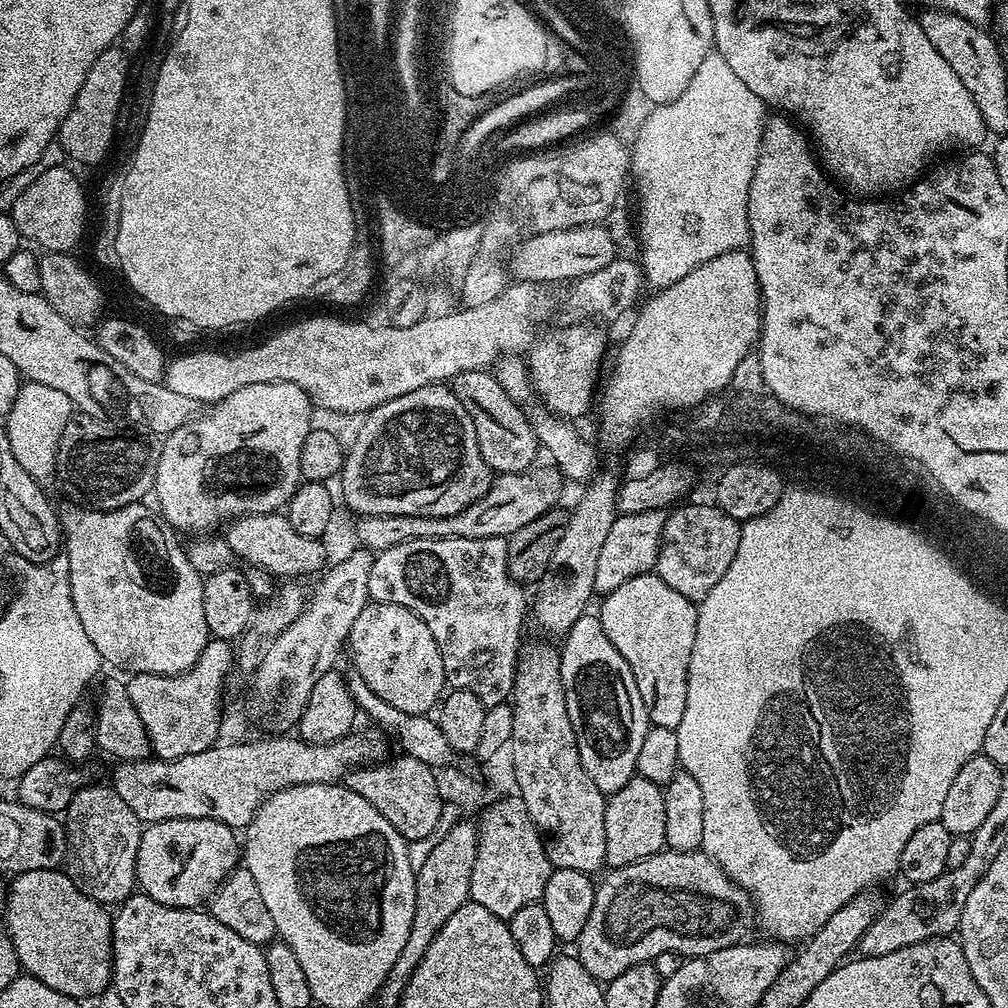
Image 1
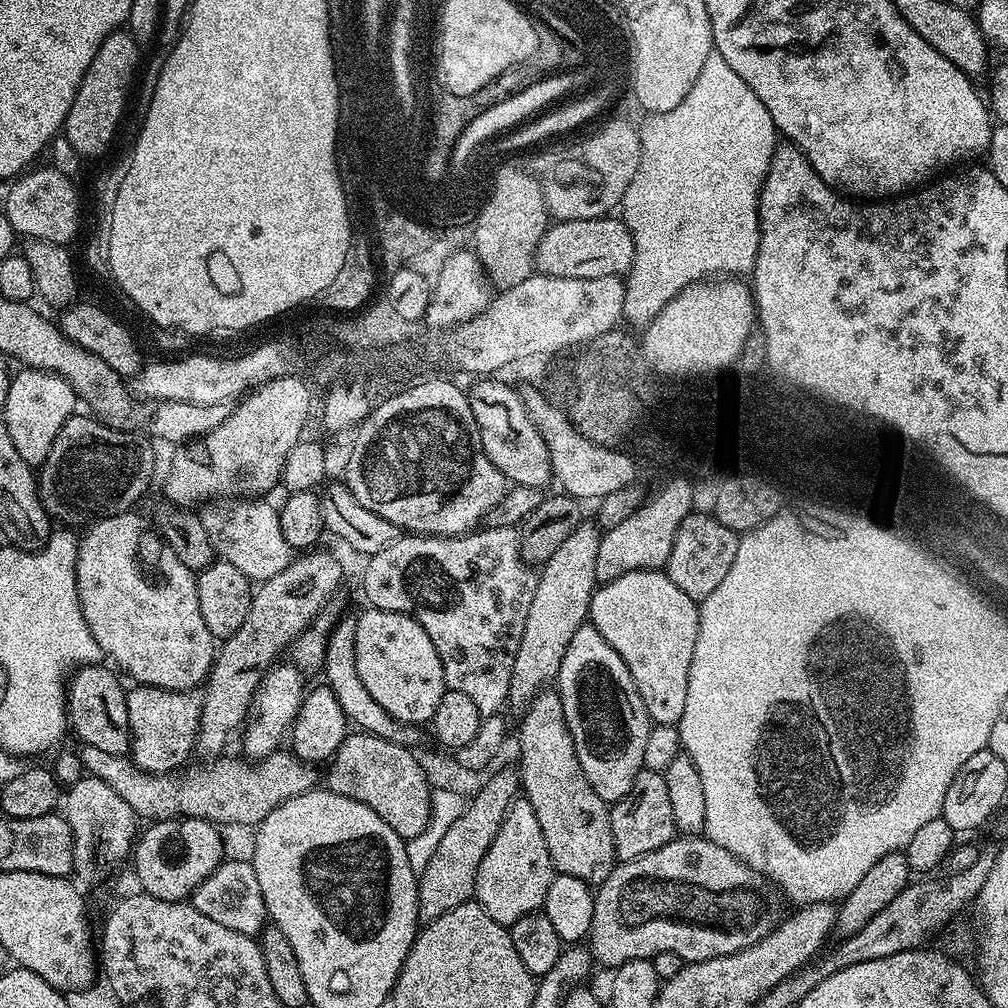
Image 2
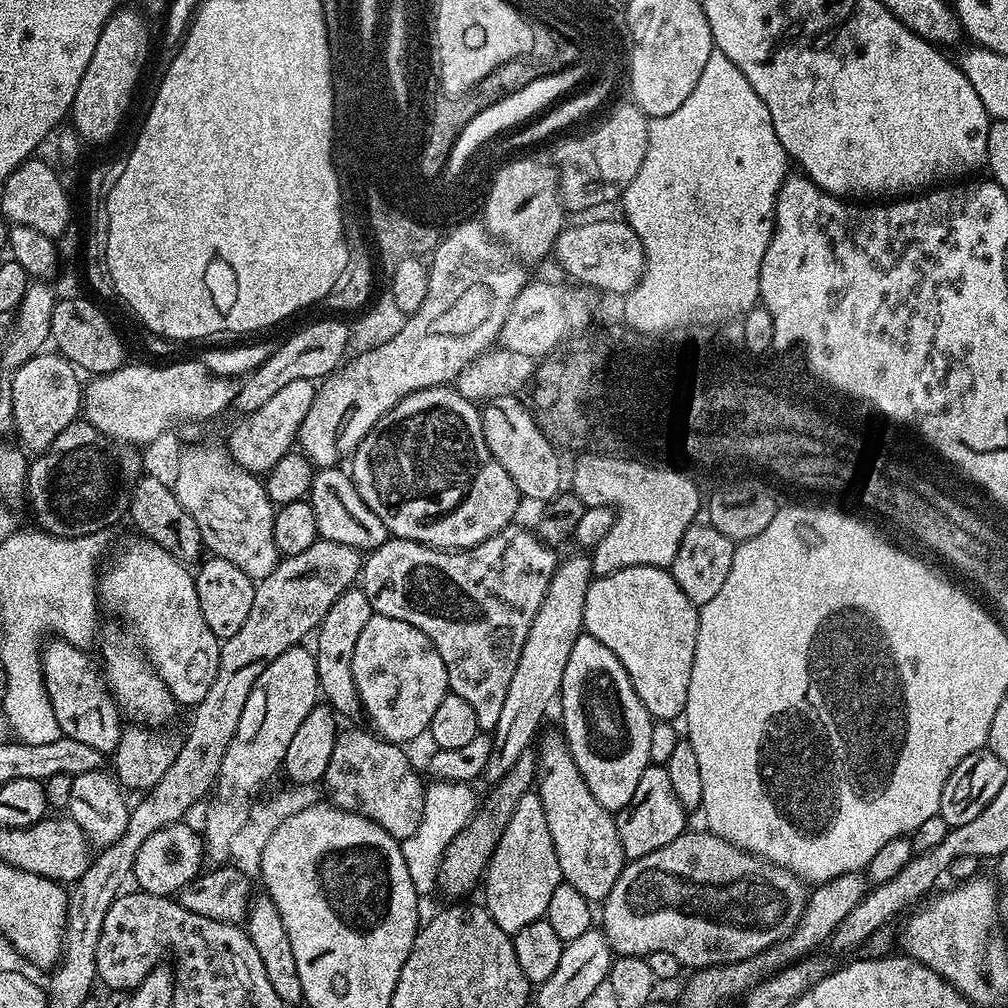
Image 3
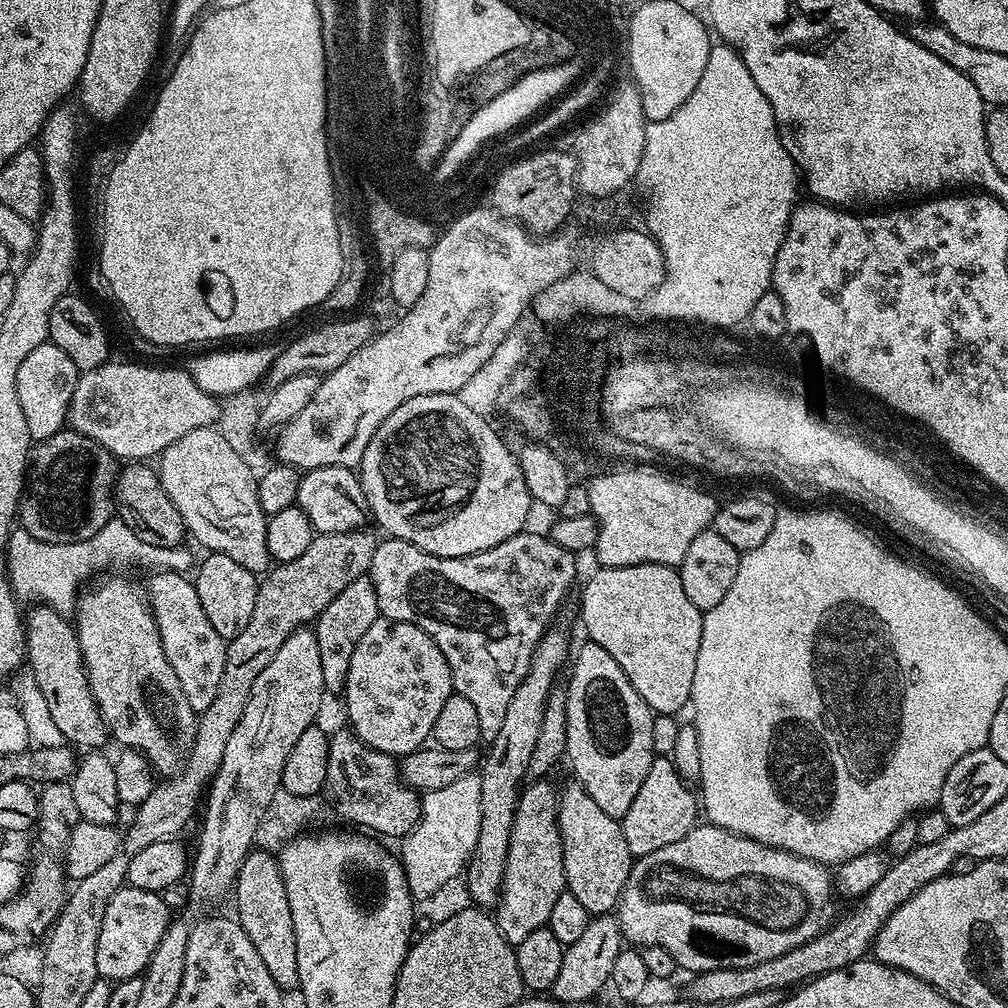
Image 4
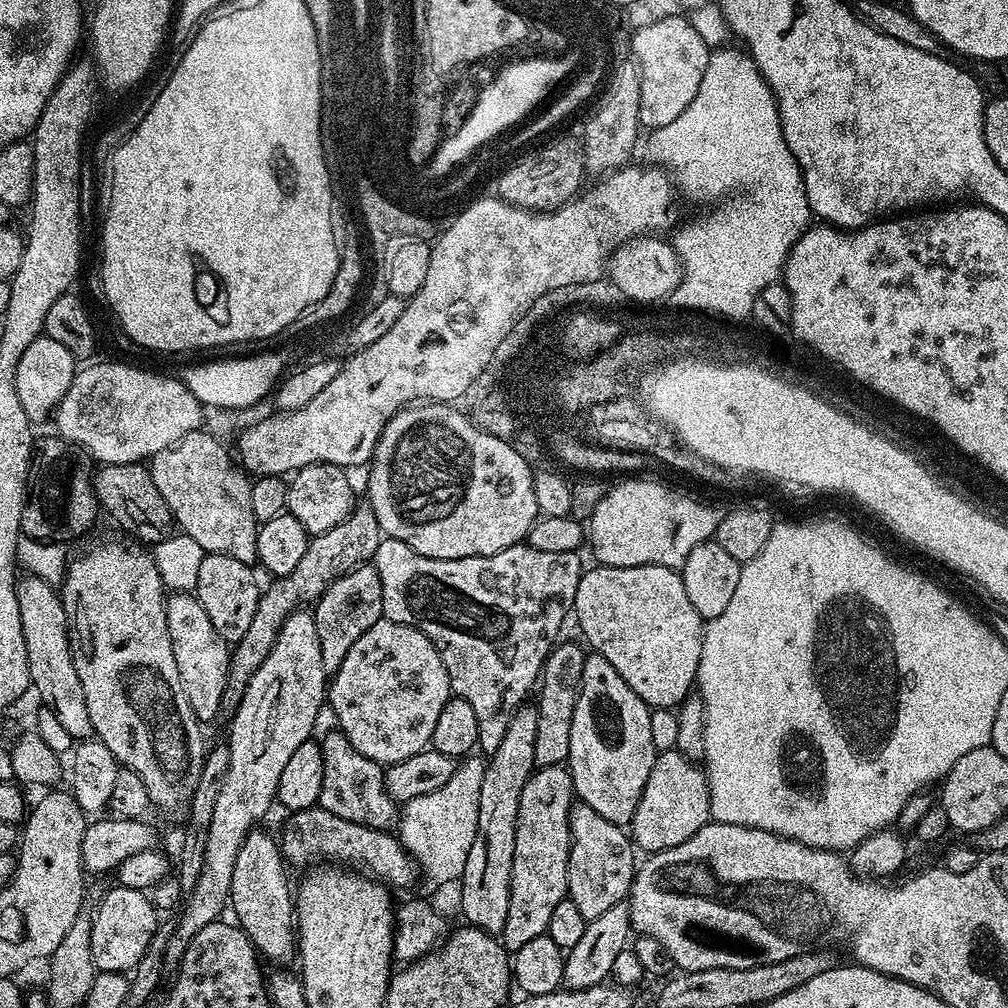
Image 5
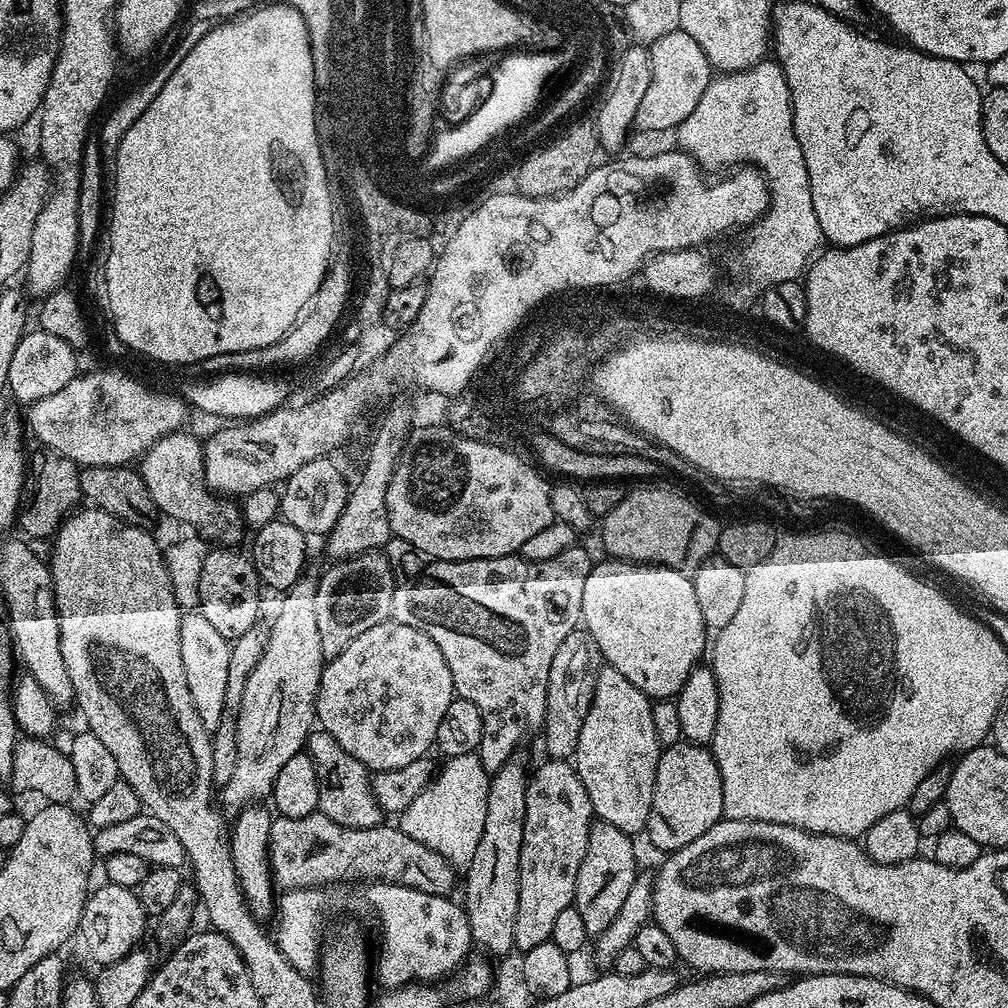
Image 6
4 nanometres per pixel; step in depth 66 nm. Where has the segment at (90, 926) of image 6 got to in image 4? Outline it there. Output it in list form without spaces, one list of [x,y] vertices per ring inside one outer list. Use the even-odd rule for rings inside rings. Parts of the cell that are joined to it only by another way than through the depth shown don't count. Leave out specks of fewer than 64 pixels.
[[[125,886],[110,898],[106,914],[102,917],[102,928],[98,930],[98,977],[109,982],[129,980],[141,975],[147,968],[162,934],[170,923],[170,909],[165,906],[159,892]]]

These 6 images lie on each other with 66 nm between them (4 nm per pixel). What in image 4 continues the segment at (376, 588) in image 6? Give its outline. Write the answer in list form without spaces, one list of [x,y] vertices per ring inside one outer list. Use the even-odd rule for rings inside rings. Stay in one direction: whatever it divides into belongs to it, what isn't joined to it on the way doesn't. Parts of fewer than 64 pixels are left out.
[[[359,576],[314,622],[314,631],[318,638],[318,655],[322,662],[322,682],[325,693],[343,693],[344,683],[348,681],[348,671],[350,670],[350,657],[354,654],[354,646],[362,642],[362,634],[374,626],[374,622],[381,619],[378,610],[378,594],[374,594],[374,586],[368,576]]]

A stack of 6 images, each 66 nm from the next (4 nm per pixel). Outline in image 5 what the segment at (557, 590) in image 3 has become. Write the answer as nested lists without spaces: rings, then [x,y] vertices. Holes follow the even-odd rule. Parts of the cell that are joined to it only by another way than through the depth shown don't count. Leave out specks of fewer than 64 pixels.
[[[522,706],[510,718],[510,726],[506,726],[506,734],[498,750],[487,757],[482,794],[478,794],[478,830],[458,881],[460,912],[465,916],[464,920],[491,934],[503,933],[506,910],[510,910],[510,870],[514,866],[518,801],[522,799],[522,786],[526,786],[536,768],[534,738],[538,738],[538,714],[535,707]]]

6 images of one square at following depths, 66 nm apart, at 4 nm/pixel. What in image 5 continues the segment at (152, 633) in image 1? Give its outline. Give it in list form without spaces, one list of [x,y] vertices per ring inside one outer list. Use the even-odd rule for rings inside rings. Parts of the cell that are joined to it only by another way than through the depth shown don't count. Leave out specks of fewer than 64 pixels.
[[[172,592],[166,600],[166,622],[170,630],[170,642],[174,646],[174,662],[178,662],[178,674],[182,678],[182,686],[186,690],[186,698],[194,710],[196,719],[201,722],[212,720],[221,715],[220,703],[228,681],[228,661],[230,645],[224,641],[222,634],[214,630],[210,618],[206,618],[206,610],[202,610],[195,595],[190,592]]]

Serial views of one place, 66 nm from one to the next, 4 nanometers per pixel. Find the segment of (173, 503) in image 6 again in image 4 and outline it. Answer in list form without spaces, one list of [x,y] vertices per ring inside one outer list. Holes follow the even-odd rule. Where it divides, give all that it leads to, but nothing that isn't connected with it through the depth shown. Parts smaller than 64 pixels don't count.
[[[215,426],[190,430],[190,434],[182,434],[182,438],[166,446],[158,457],[158,471],[162,490],[166,490],[170,502],[174,502],[178,514],[182,514],[182,522],[191,539],[193,536],[202,547],[208,548],[204,550],[209,553],[217,552],[226,554],[226,558],[234,558],[234,562],[238,562],[238,566],[246,566],[246,570],[257,574],[269,571],[270,557],[266,550],[268,517],[264,515],[262,506],[258,506],[257,480],[251,476],[249,467],[237,451],[218,434]]]

